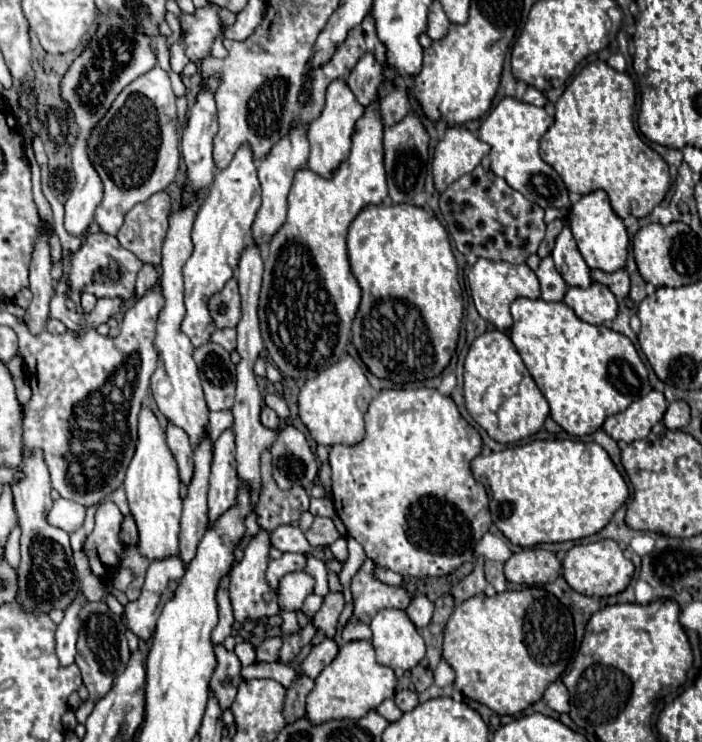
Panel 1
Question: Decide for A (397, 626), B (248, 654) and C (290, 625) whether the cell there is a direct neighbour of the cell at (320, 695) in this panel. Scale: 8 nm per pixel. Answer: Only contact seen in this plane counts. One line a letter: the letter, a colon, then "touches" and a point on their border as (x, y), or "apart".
A: touches (378, 662)
B: apart
C: apart

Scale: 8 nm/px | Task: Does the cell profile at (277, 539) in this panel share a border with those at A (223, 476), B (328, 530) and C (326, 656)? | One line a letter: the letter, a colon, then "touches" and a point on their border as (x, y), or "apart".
A: apart
B: touches (307, 541)
C: apart

